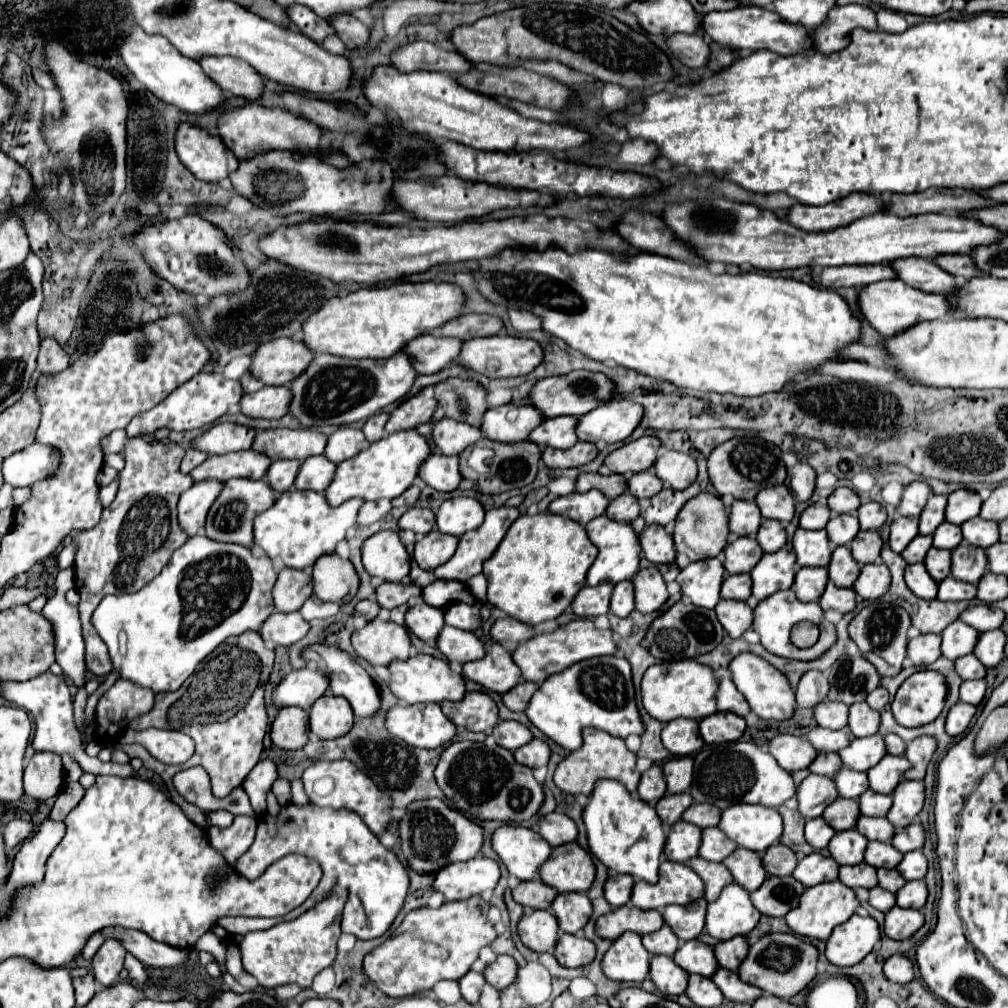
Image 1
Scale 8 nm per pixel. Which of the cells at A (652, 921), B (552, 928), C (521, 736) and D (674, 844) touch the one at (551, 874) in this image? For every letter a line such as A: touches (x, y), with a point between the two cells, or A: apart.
A: apart
B: apart
C: apart
D: apart

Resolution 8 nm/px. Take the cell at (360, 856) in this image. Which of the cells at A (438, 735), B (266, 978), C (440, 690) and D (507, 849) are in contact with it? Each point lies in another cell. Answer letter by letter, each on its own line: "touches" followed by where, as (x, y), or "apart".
A: apart
B: touches (288, 920)
C: apart
D: apart

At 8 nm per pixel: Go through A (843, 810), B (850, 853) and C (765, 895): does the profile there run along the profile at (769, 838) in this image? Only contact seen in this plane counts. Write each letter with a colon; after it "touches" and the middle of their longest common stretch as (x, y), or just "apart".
A: apart
B: apart
C: apart

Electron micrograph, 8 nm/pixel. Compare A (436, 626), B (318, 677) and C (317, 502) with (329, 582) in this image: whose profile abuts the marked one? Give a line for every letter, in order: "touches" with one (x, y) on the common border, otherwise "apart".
A: apart
B: apart
C: touches (322, 556)

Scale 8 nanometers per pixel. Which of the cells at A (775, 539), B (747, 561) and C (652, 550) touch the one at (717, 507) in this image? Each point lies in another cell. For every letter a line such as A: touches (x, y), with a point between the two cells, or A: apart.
A: apart
B: touches (726, 545)
C: touches (673, 541)

